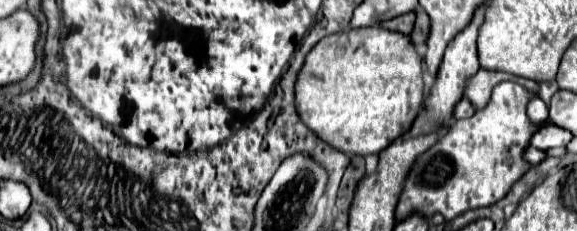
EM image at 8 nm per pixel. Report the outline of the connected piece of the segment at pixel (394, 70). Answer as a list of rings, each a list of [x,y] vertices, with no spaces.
[[[380,26],[356,28],[342,34],[322,38],[306,56],[304,68],[296,82],[296,110],[322,140],[336,150],[346,154],[378,154],[388,148],[396,138],[406,134],[416,120],[424,102],[424,80],[422,80],[422,56],[414,50],[410,36],[392,32]]]

